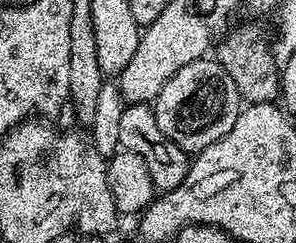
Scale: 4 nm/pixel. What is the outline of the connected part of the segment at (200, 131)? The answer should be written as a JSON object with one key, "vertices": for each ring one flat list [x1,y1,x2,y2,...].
{"vertices":[[207,56,186,64,162,88,154,103,158,128,166,132,178,148,195,156,210,144,222,140,238,120,242,109,242,99,230,72,219,61]]}

